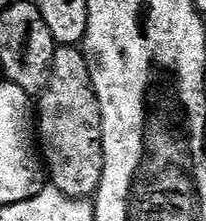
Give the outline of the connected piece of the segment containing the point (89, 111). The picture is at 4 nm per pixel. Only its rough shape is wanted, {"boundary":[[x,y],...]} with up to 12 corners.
{"boundary":[[57,47],[40,91],[39,138],[52,185],[101,188],[105,133],[95,70]]}

